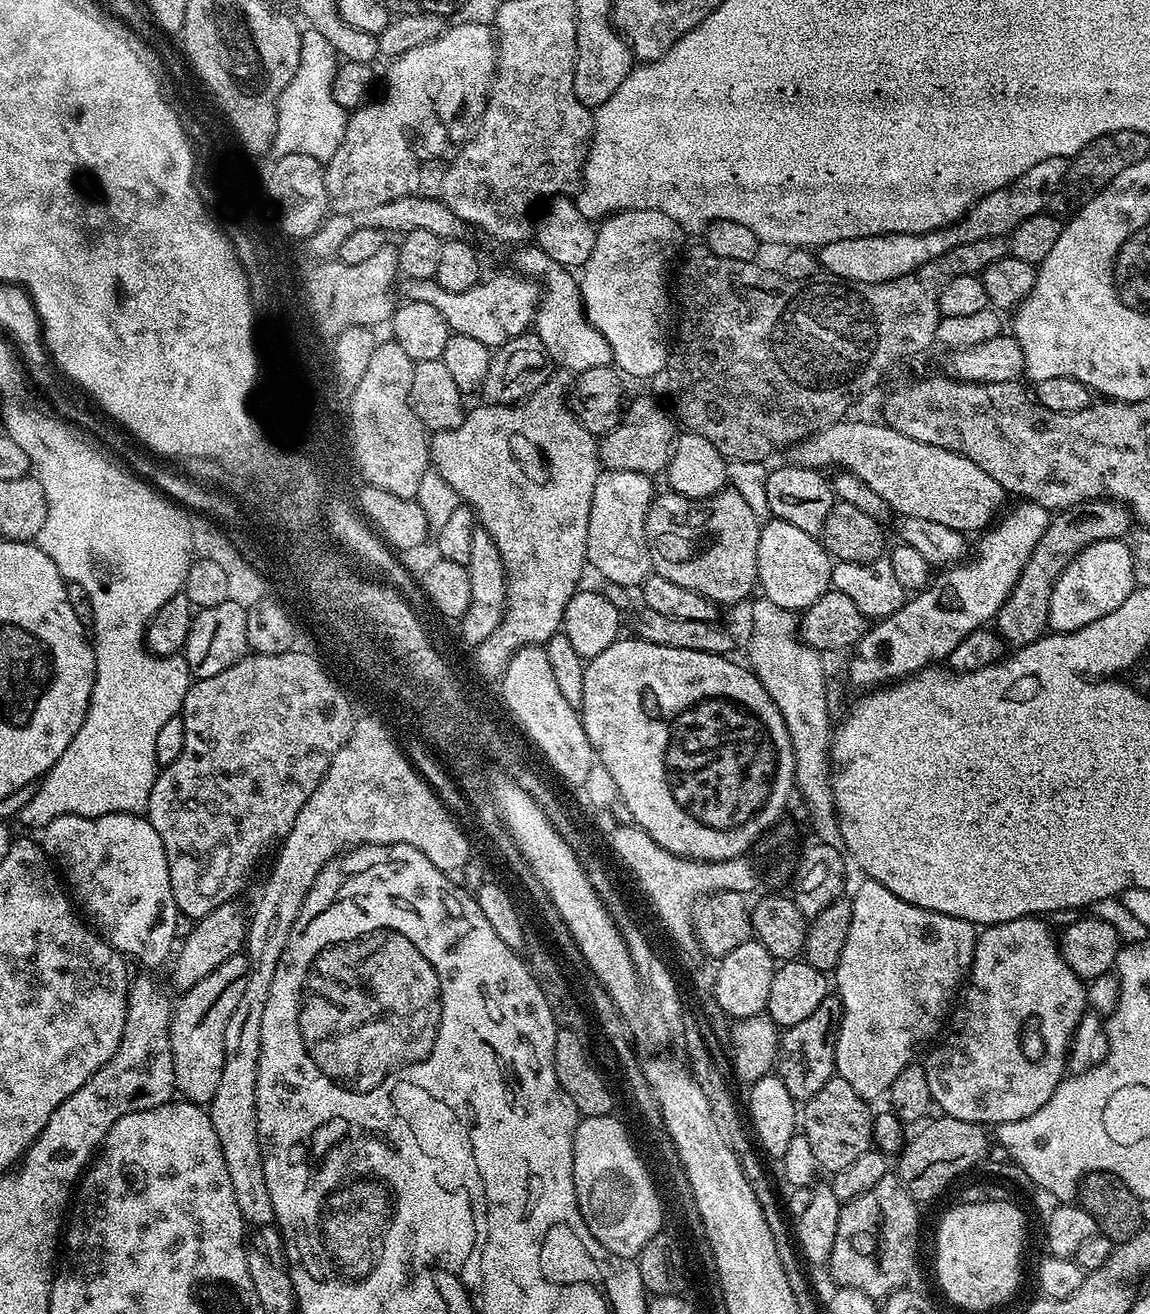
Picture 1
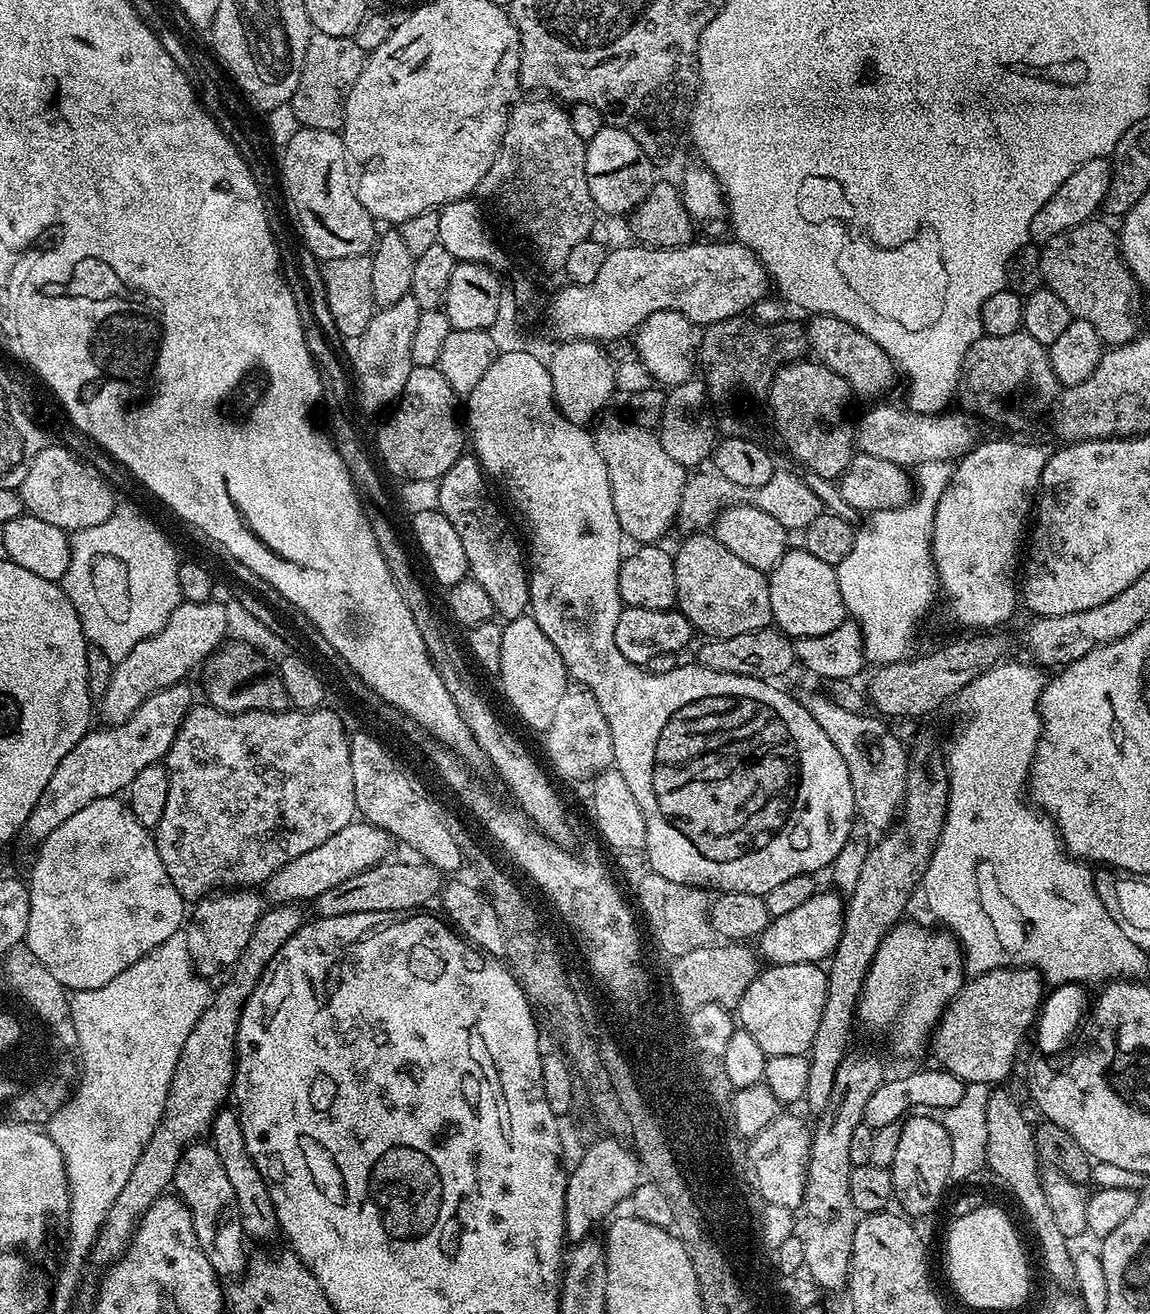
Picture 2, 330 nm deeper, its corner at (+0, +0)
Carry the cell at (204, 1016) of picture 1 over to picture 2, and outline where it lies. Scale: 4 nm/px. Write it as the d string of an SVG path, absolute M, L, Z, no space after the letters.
M385 862L375 864L373 868L367 868L362 874L354 874L354 878L348 878L339 886L333 886L331 890L326 890L318 894L314 901L316 908L315 915L322 916L341 916L342 914L374 914L375 912L386 912L389 914L408 914L413 910L420 910L423 904L428 904L432 899L434 901L441 895L442 873L431 864L415 862L416 864L392 864Z

